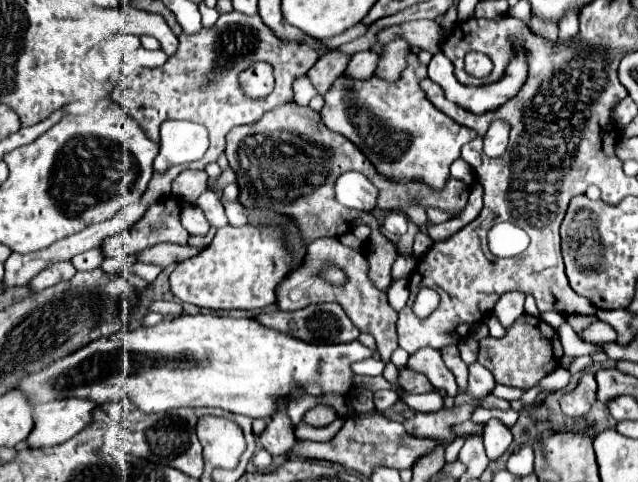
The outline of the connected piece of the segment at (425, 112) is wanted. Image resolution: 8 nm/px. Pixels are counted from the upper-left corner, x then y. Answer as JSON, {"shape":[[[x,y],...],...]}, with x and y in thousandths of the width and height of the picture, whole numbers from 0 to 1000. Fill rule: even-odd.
{"shape":[[[650,110],[638,118],[638,143],[619,176],[607,176],[594,160],[575,168],[531,160],[509,197],[503,243],[519,272],[550,288],[594,363],[616,380],[647,376],[691,396],[704,371],[704,342],[719,326],[723,305],[745,284],[745,272],[713,255],[672,214],[657,180],[663,160],[669,160],[669,139],[654,127]]]}

